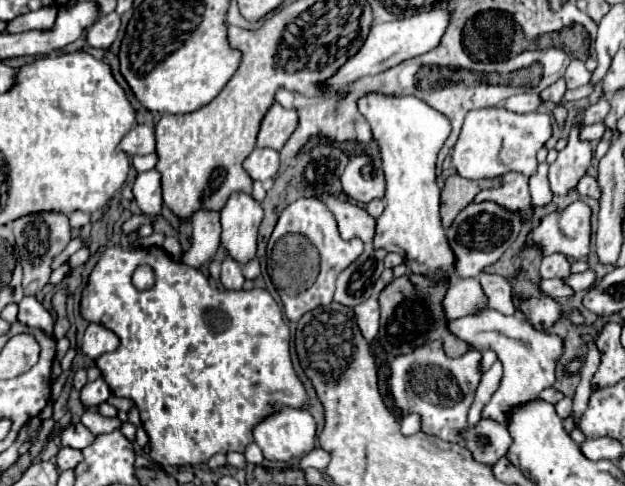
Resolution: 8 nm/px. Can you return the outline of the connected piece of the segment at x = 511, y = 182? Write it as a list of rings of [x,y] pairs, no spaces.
[[[505,173],[503,185],[495,189],[483,189],[475,197],[477,203],[481,201],[495,201],[509,211],[521,211],[525,217],[531,215],[531,197],[527,177],[519,173]]]

